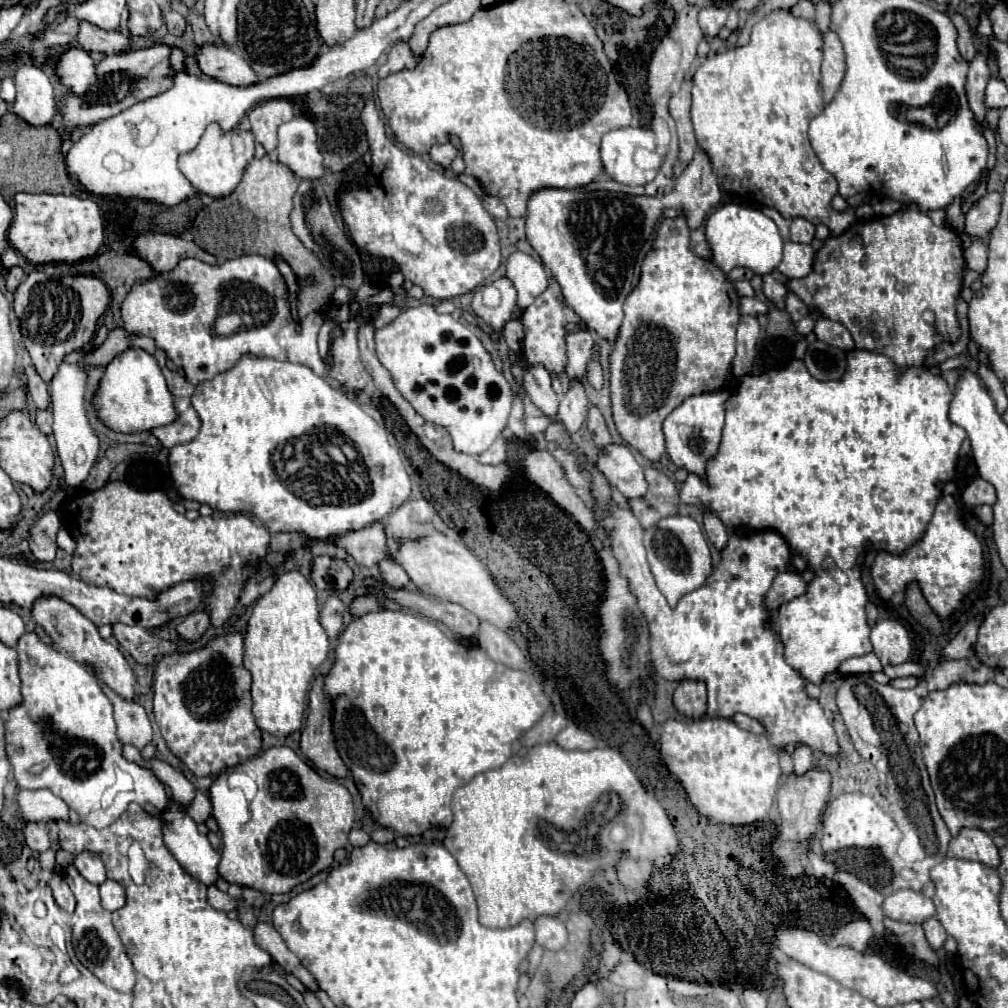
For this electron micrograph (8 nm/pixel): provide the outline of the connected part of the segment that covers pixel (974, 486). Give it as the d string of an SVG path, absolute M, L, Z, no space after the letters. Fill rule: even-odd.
M974 479L962 493L962 501L966 507L978 507L978 505L994 505L996 503L996 489L992 483L984 479Z

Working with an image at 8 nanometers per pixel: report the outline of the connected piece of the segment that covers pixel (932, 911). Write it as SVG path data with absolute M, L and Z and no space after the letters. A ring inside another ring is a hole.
M906 889L906 891L896 891L894 895L886 897L884 913L886 917L894 921L922 925L924 921L928 921L928 917L936 915L936 907L922 893Z

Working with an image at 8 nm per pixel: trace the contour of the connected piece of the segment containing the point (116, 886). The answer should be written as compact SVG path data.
M106 879L100 885L100 897L102 897L102 907L106 911L116 911L116 909L124 907L124 903L126 903L124 887L112 879Z

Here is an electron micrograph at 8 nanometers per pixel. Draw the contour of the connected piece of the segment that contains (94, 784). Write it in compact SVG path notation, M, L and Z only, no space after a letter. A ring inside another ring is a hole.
M34 631L24 633L18 639L16 651L20 657L22 703L8 709L6 713L6 755L14 769L16 785L20 789L50 789L80 815L82 823L88 823L96 829L112 825L126 811L128 803L140 803L142 809L152 817L162 815L164 843L178 859L178 863L204 885L212 885L218 879L216 867L220 861L220 851L212 849L208 837L198 833L198 825L188 815L188 809L180 801L168 797L164 783L156 777L152 769L128 761L122 755L122 741L116 735L112 703L104 695L94 673L76 663L64 651L58 651L52 645L44 643Z

